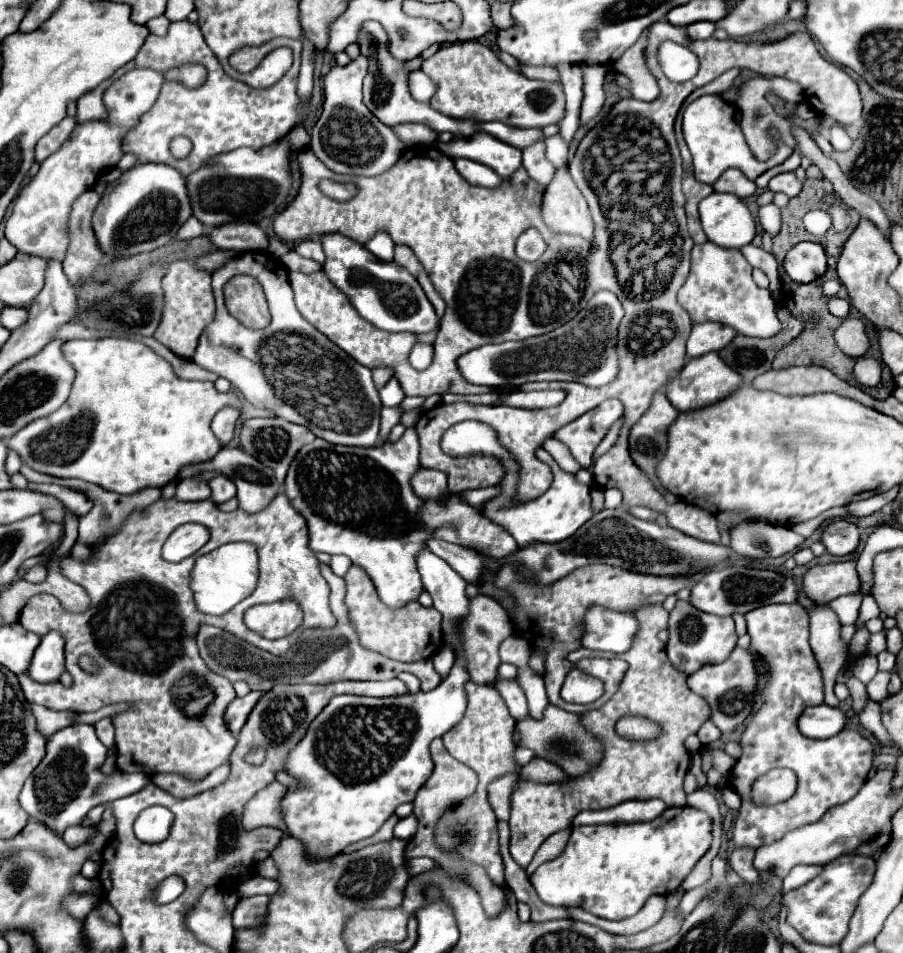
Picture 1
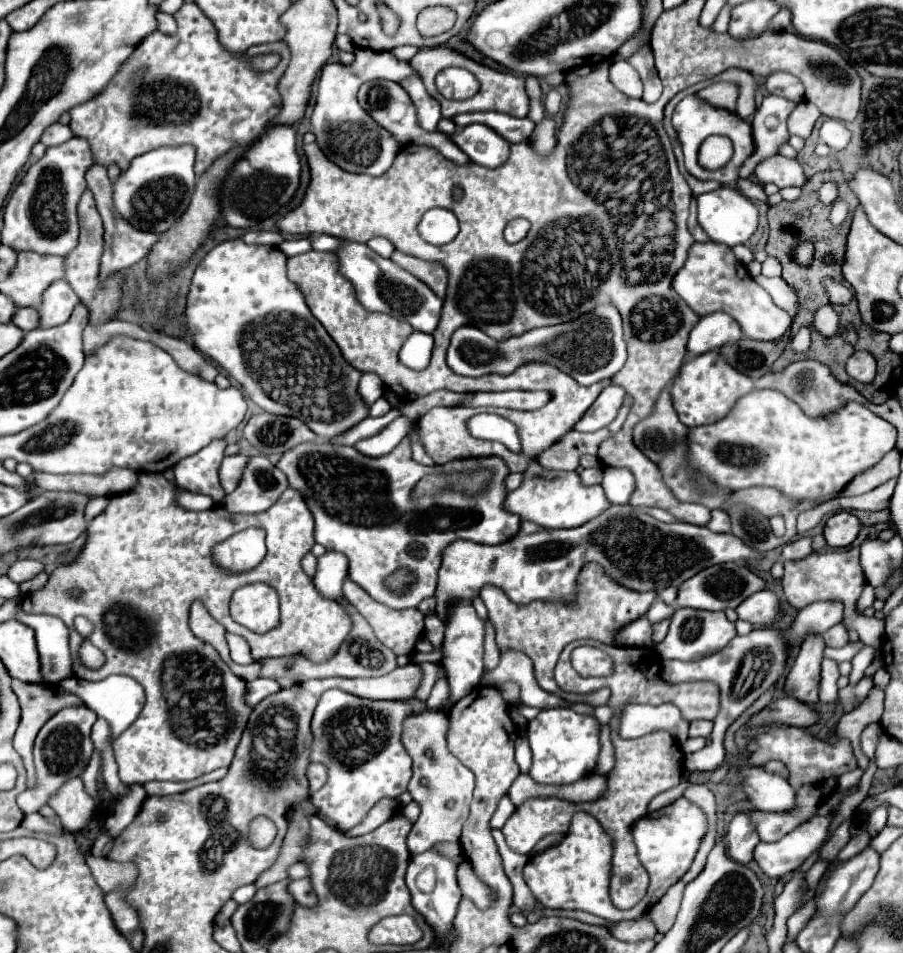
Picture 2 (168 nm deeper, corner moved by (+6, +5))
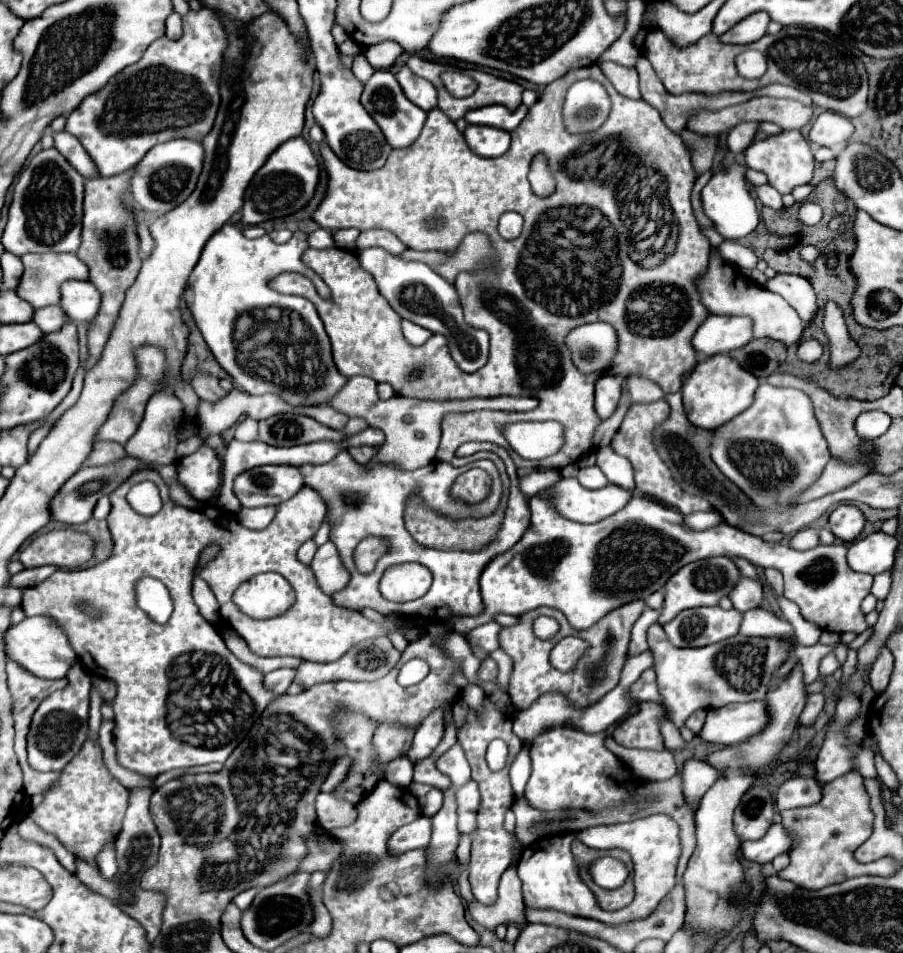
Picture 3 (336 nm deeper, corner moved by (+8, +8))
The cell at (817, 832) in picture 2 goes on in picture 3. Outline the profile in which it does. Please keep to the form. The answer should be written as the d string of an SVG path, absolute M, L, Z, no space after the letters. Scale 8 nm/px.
M772 823L772 827L768 827L766 835L758 841L748 841L742 843L740 851L746 859L756 861L756 863L770 863L776 855L780 853L788 853L792 849L792 837L784 831L784 827L780 823Z

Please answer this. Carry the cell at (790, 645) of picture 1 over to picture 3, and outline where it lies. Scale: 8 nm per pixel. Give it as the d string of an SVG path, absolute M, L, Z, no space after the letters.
M742 577L736 587L730 591L730 599L734 603L734 609L738 611L748 611L754 609L762 603L762 583L758 579Z

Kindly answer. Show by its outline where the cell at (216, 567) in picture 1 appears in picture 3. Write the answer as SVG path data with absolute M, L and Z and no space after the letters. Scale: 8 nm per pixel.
M258 507L258 509L242 509L238 513L238 521L248 529L264 529L276 517L276 507Z

